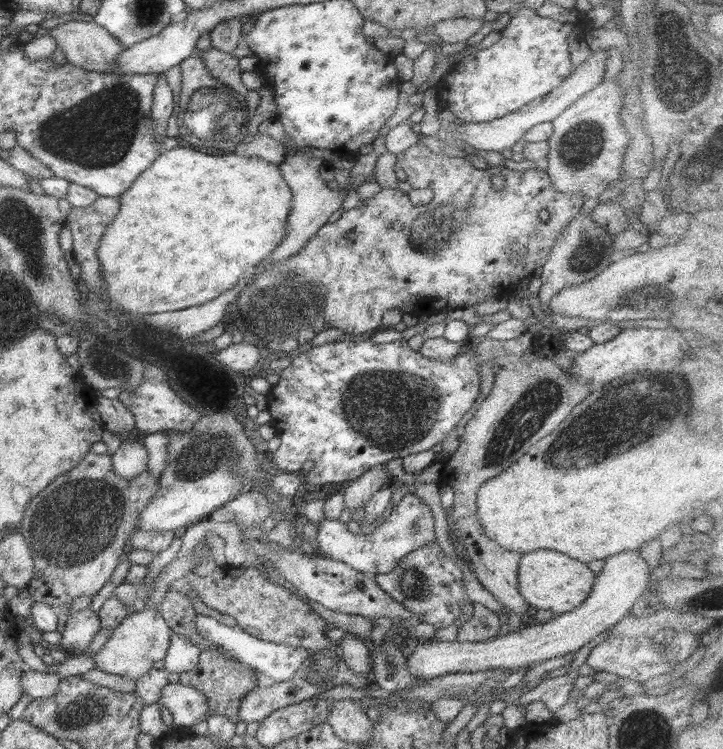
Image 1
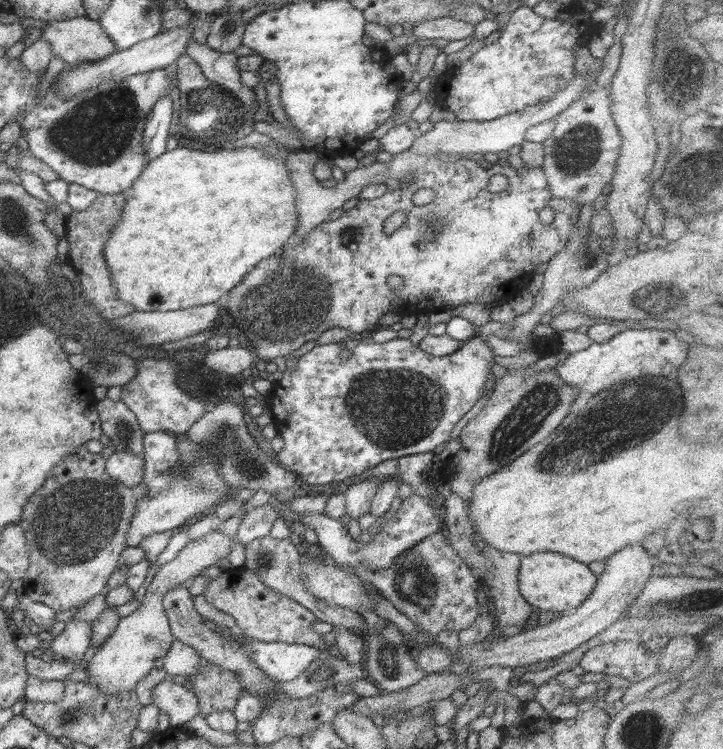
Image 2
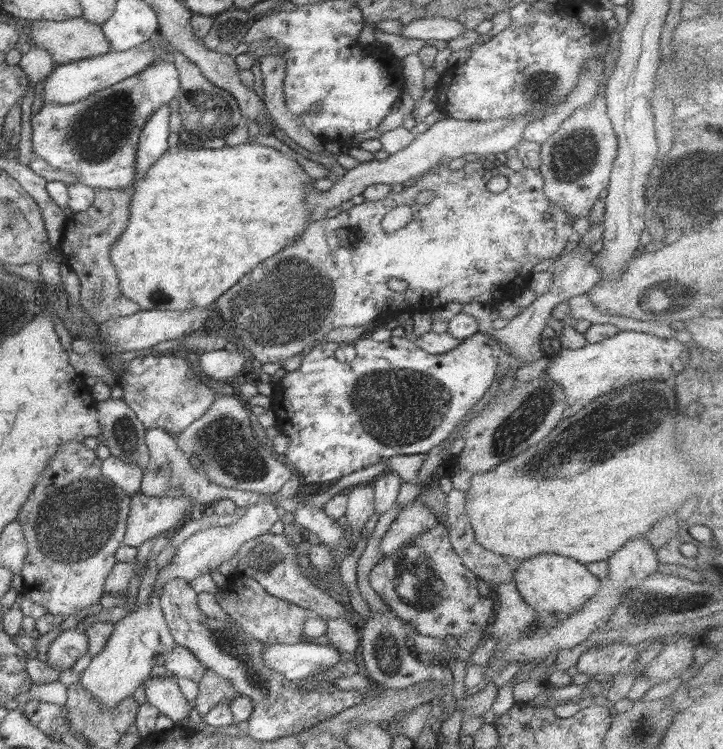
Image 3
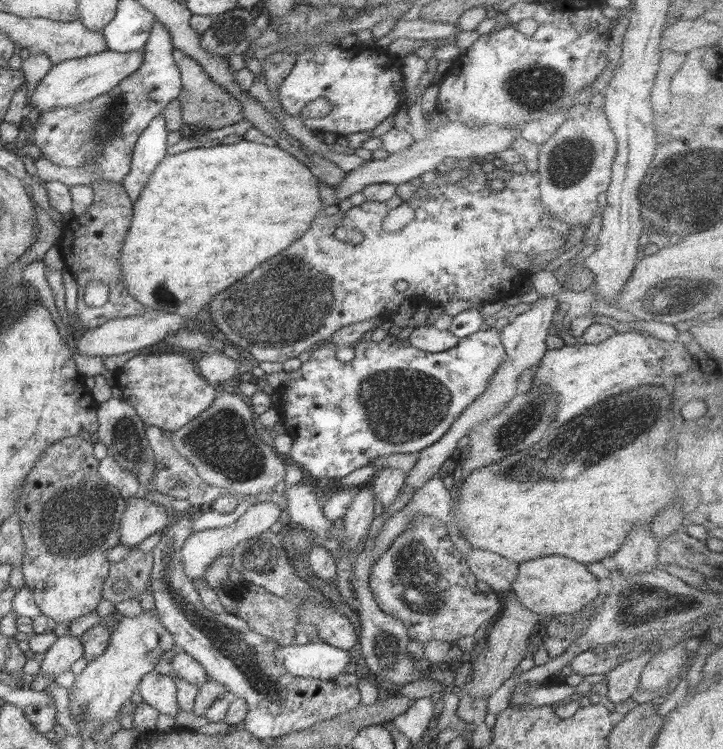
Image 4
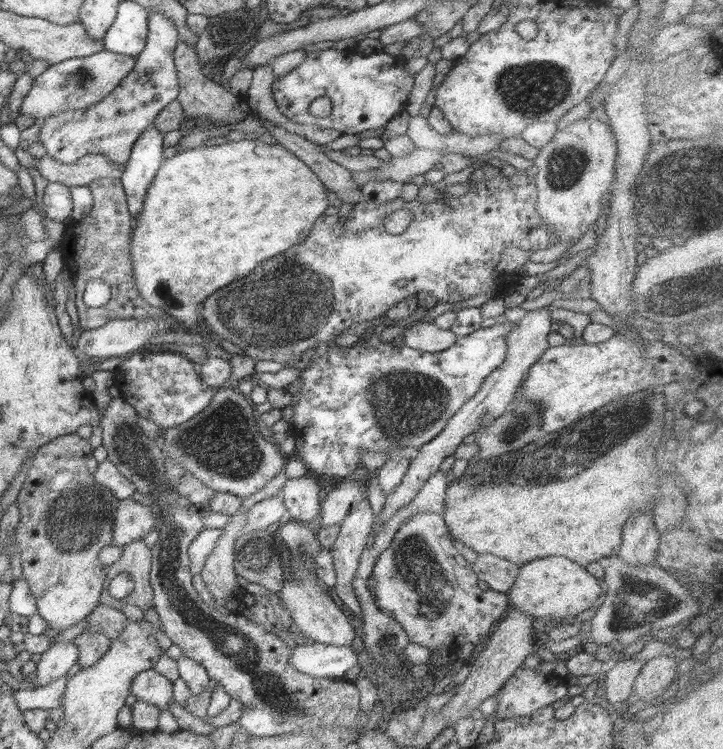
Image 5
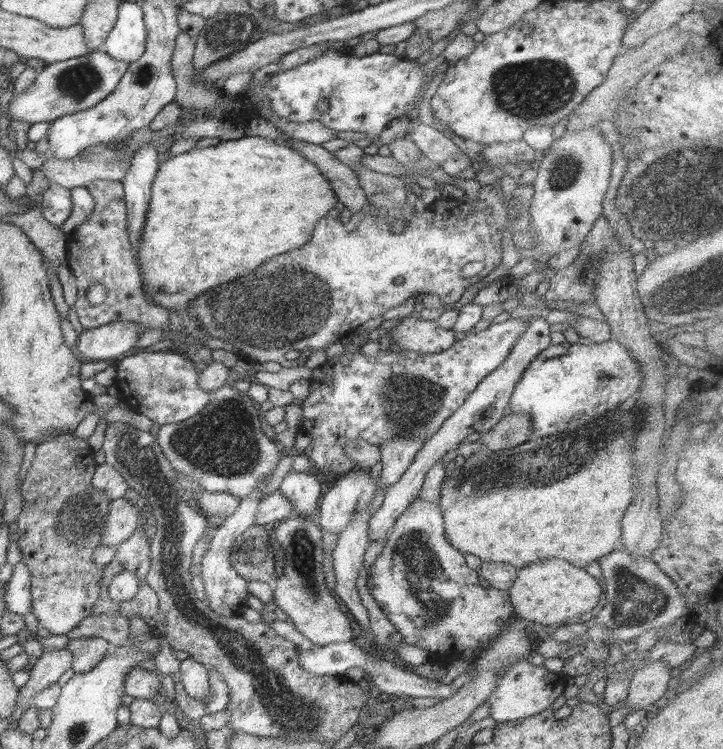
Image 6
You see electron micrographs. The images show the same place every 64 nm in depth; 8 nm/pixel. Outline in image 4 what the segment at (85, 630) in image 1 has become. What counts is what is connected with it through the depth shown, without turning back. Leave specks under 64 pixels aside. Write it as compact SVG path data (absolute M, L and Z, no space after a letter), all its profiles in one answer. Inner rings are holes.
M63 635L58 637L44 653L44 659L40 664L43 676L56 679L62 673L70 671L72 664L82 658L83 648L84 645L80 643L78 636Z

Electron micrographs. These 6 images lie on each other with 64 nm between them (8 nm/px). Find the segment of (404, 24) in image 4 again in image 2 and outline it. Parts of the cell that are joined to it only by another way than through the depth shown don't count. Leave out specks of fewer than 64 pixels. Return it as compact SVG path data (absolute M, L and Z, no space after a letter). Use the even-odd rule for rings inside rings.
M444 16L442 18L434 18L434 20L424 20L424 22L416 24L416 26L413 26L411 34L420 36L423 39L433 39L436 43L442 45L472 36L474 28L475 24Z

